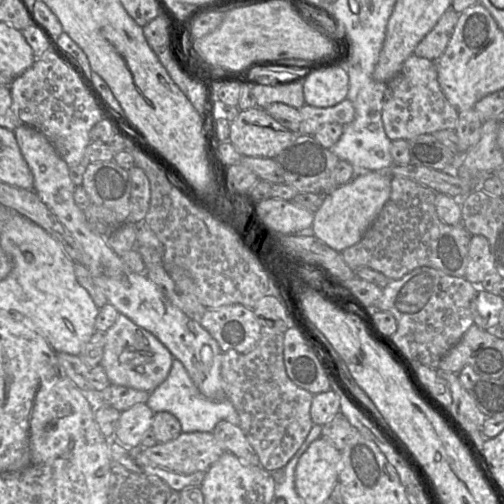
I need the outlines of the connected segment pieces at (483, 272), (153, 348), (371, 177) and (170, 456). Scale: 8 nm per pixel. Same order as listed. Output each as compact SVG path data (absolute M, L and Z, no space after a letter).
M471 235L464 278L478 285L491 271L495 269L488 240L481 235Z
M118 314L115 323L104 332L105 345L99 365L103 367L110 385L152 392L169 375L174 360L171 352L149 331Z
M385 171L356 173L351 181L324 195L321 207L314 213L313 235L338 252L357 244L388 201L391 184Z
M182 432L174 440L142 451L157 466L183 474L205 472L225 452L212 432Z

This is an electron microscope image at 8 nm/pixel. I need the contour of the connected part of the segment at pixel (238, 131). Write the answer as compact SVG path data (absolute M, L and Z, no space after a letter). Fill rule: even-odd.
M263 108L239 112L230 122L229 141L243 156L275 158L296 134L273 119Z

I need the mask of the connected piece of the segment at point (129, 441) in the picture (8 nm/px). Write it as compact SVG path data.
M145 403L121 411L114 439L126 447L140 446L145 432L151 428L154 414Z

